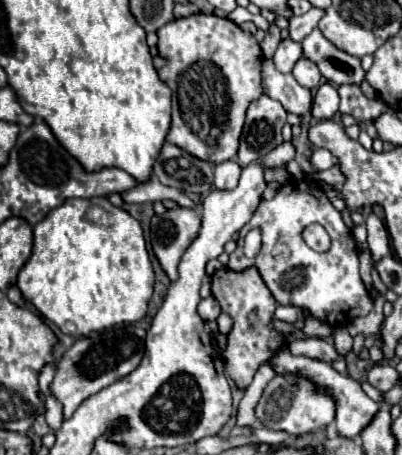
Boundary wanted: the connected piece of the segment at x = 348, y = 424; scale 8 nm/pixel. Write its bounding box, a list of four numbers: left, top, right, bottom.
[270,347,380,439]

